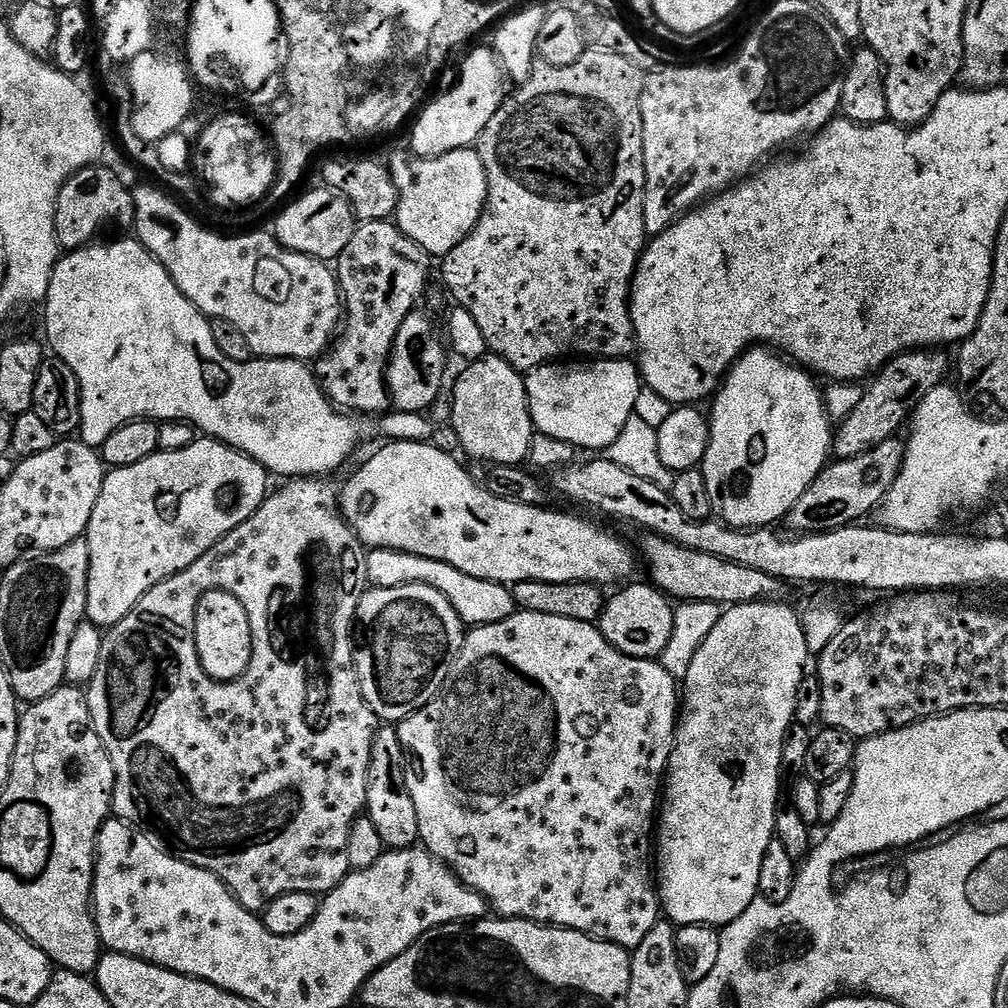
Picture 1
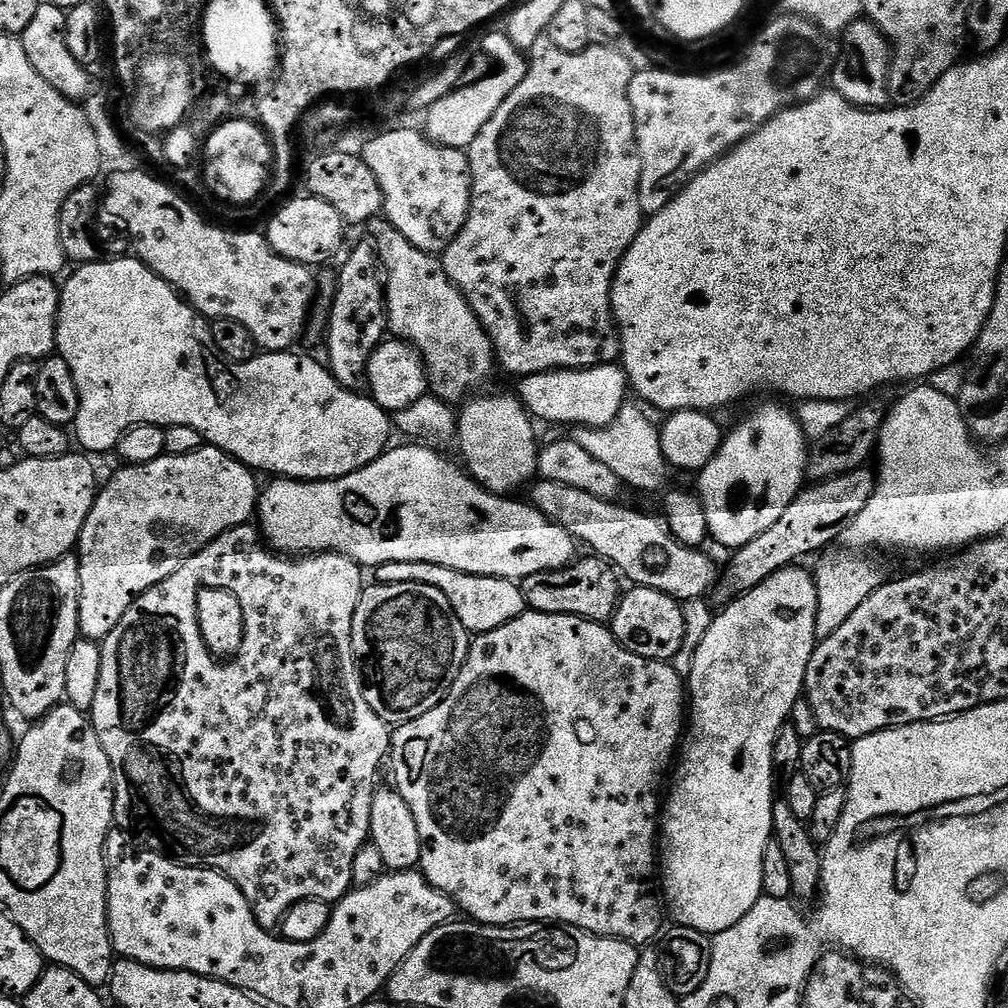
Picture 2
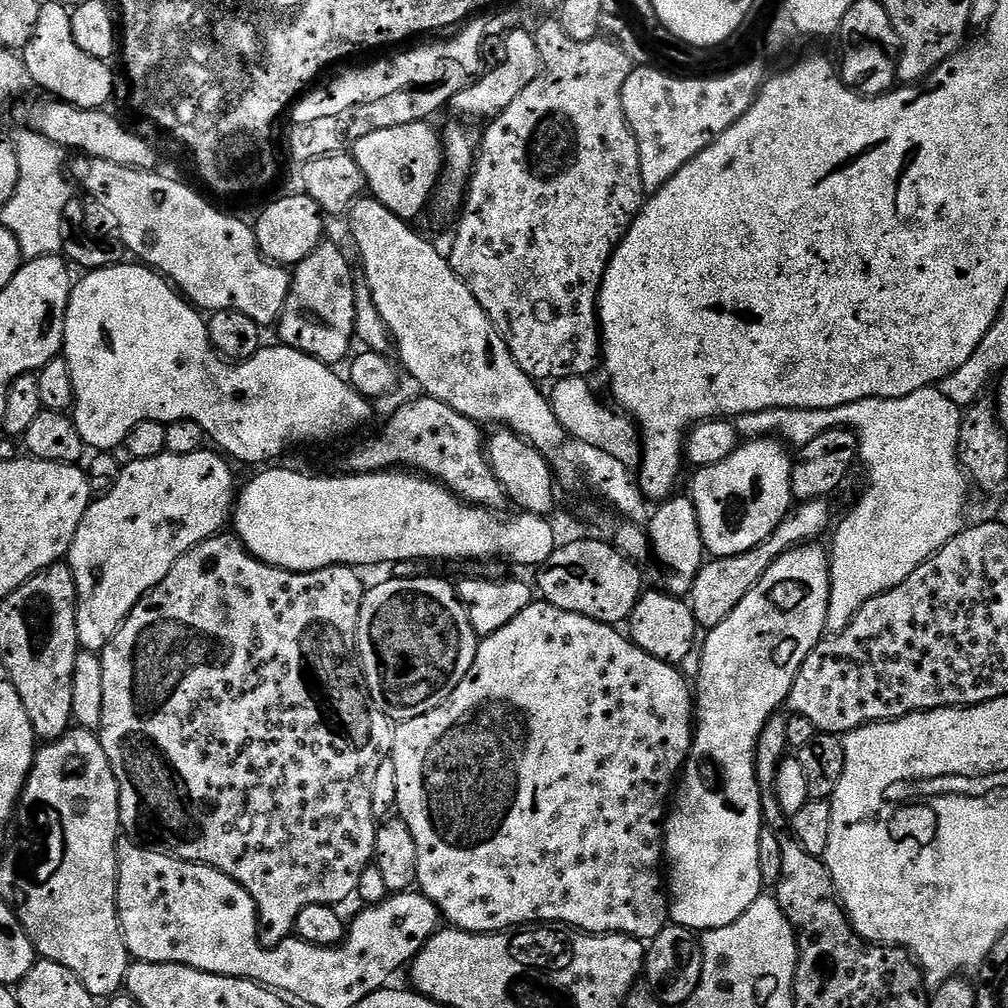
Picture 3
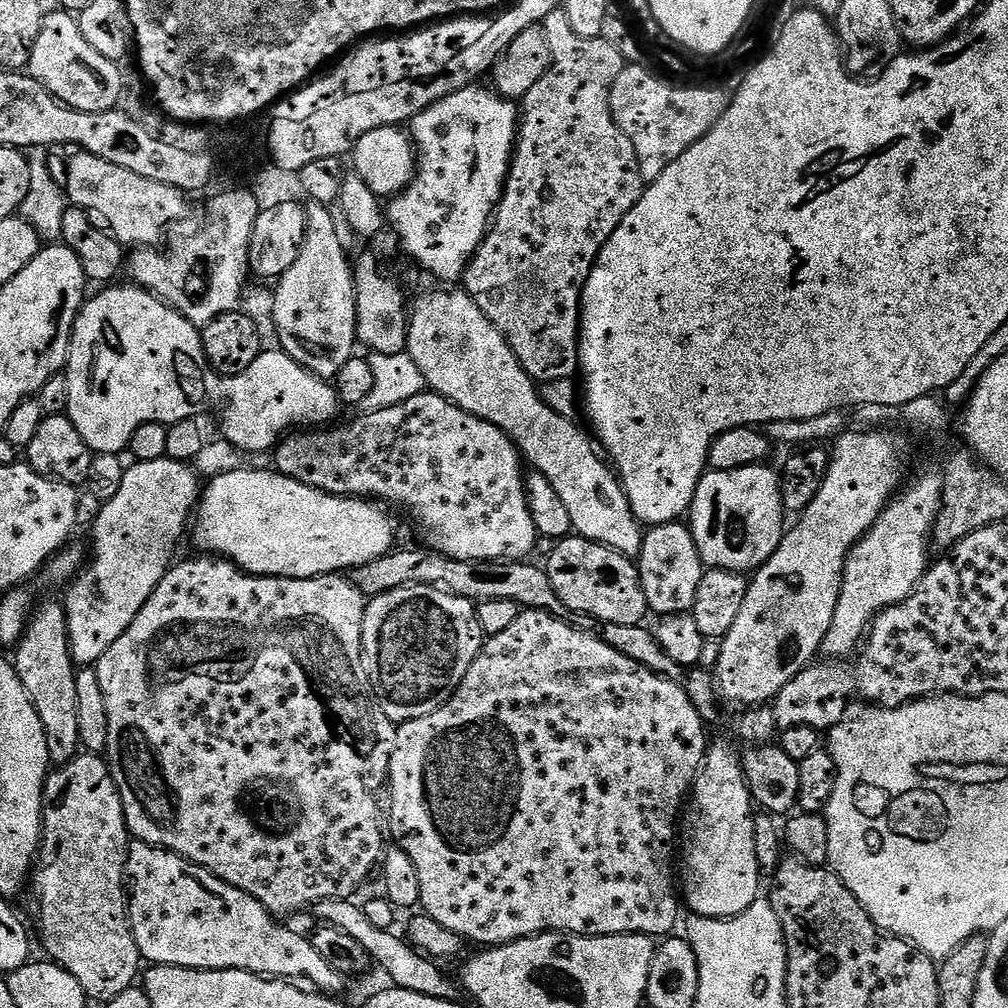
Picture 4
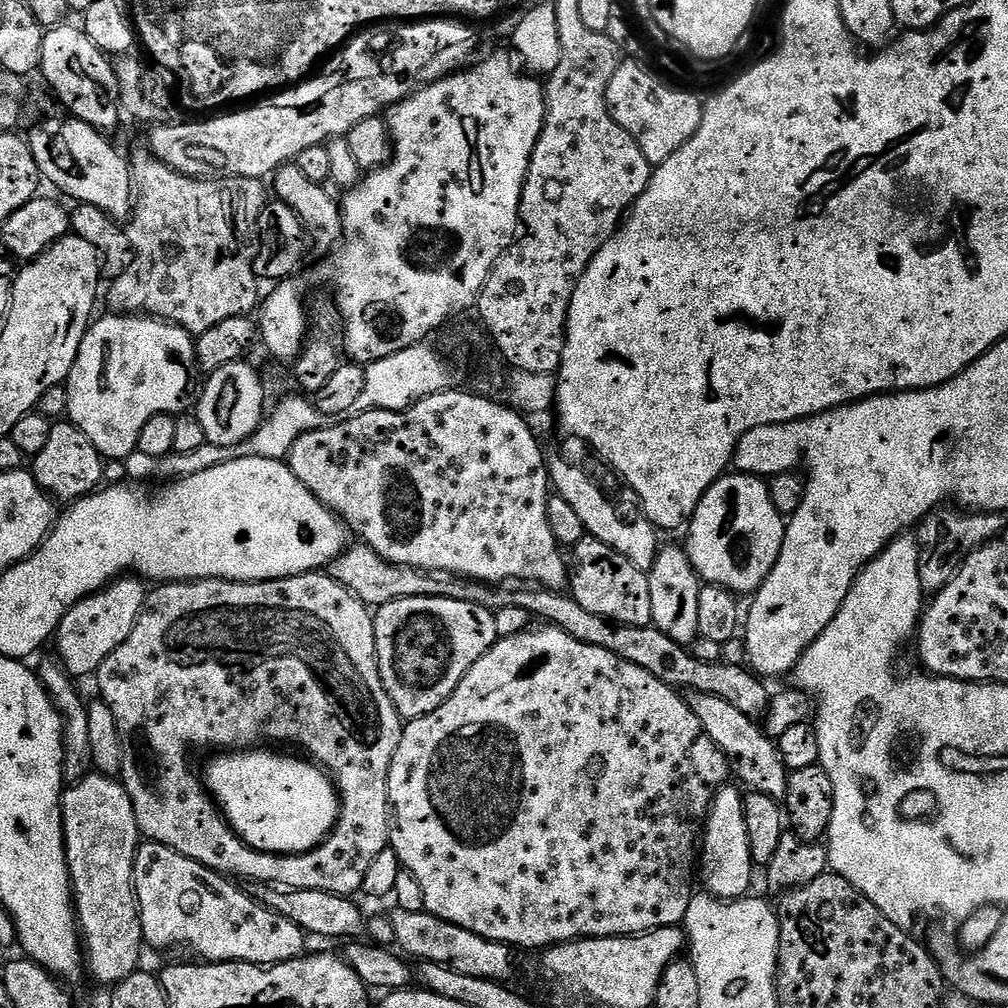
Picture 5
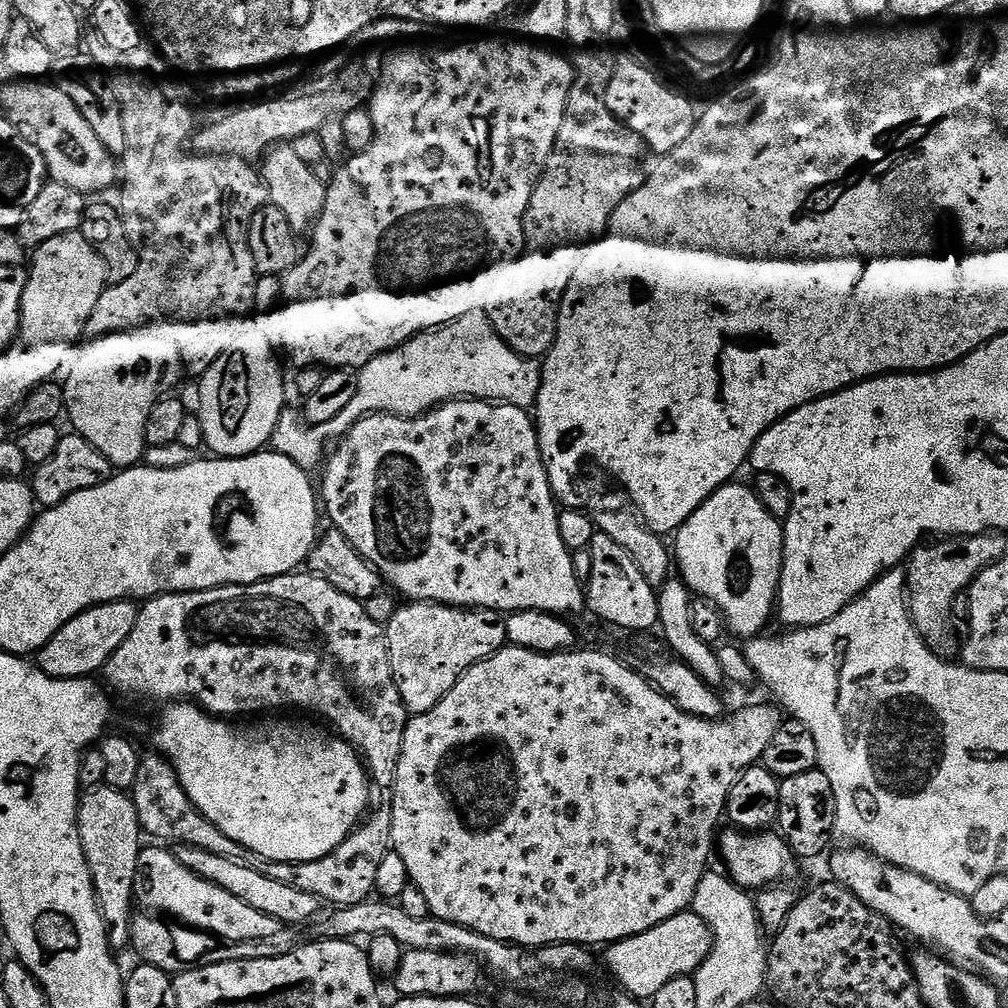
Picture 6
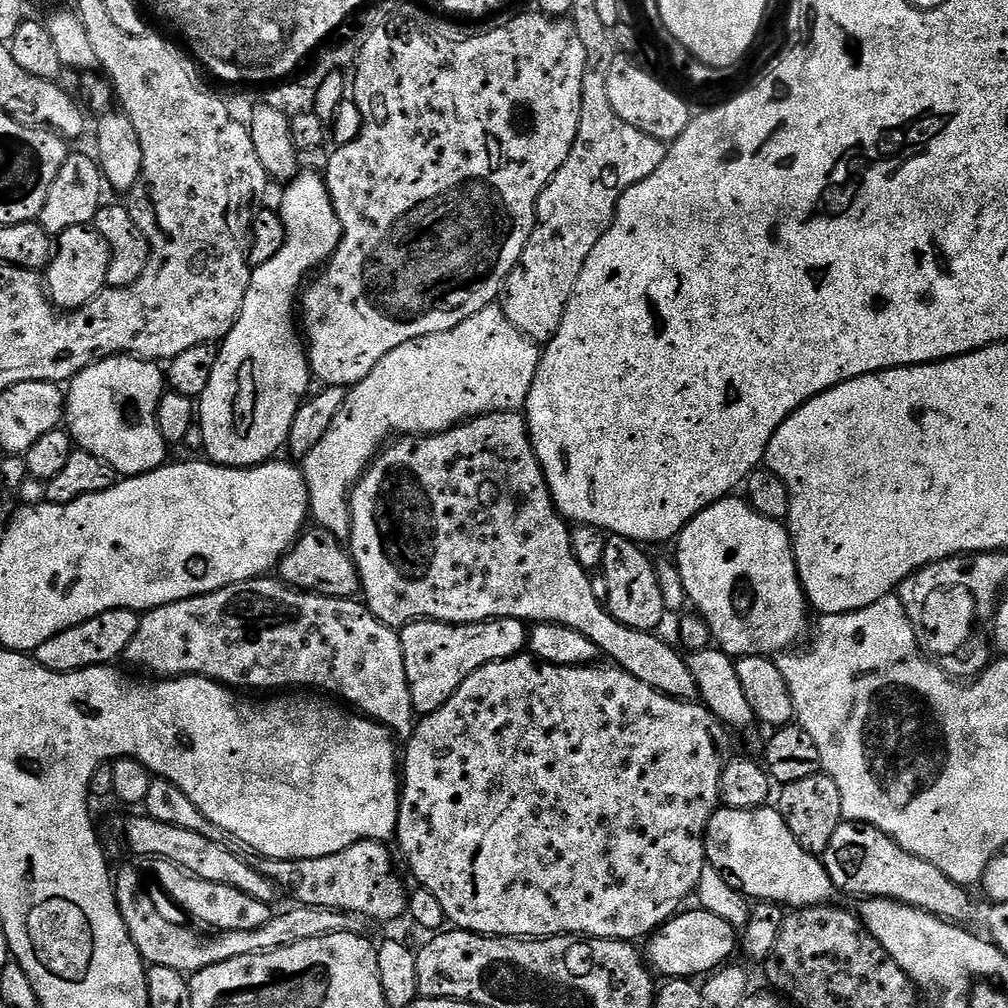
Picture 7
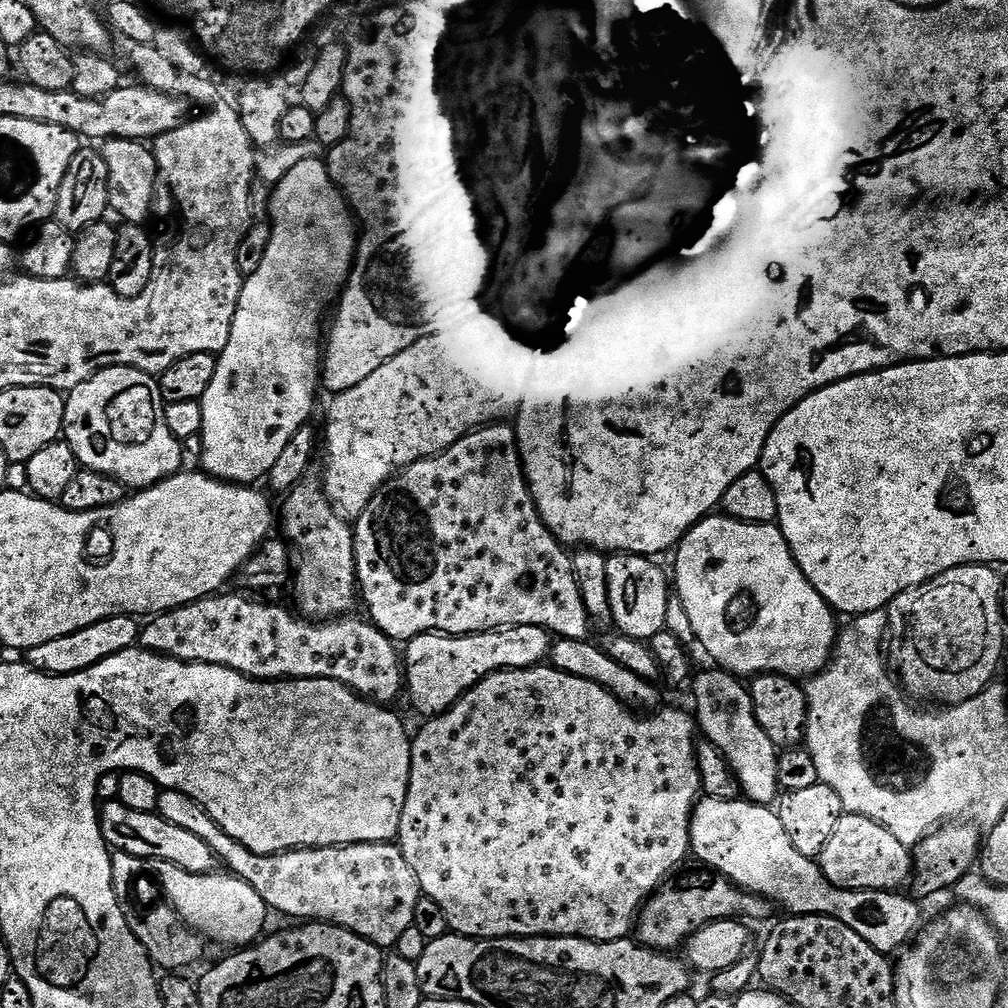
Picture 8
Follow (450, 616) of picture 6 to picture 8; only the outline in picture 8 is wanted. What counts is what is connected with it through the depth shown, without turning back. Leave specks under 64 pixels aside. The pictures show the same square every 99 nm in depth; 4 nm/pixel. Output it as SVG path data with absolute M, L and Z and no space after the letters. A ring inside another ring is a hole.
M538 626L496 628L473 636L441 636L428 632L407 641L402 652L402 672L406 677L406 696L424 715L441 716L469 692L478 682L496 672L512 672L515 668L535 668L550 656L550 636Z

